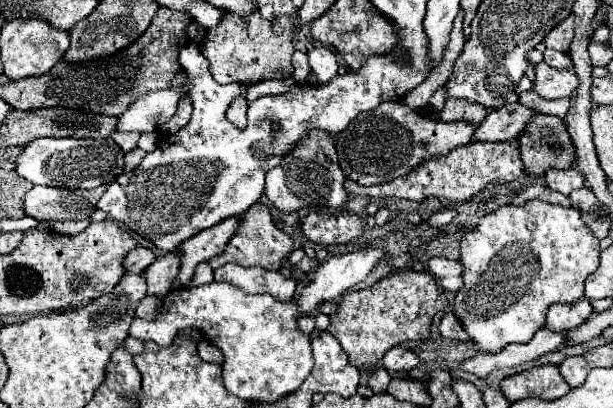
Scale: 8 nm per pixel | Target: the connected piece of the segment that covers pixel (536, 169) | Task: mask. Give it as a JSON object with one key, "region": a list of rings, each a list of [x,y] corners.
{"region":[[[534,114],[518,136],[524,168],[532,176],[542,176],[548,168],[572,168],[574,150],[564,124],[550,124],[548,114]]]}

